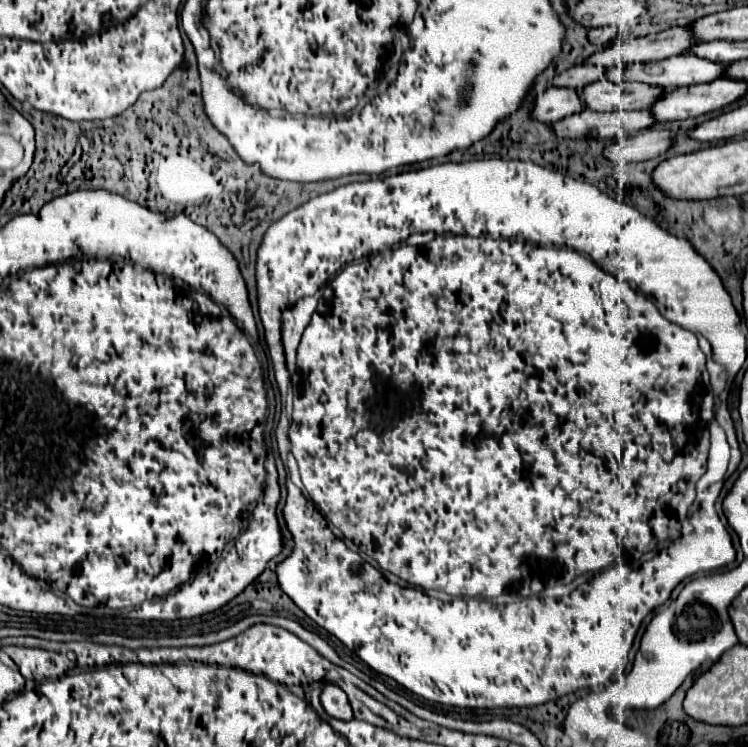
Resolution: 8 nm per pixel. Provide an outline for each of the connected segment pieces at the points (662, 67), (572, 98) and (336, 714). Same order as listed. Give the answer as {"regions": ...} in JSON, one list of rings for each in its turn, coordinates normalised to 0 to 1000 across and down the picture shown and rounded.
{"regions":[[[[906,72],[906,75],[896,75],[888,80],[877,80],[877,83],[864,83],[864,86],[840,86],[840,88],[826,88],[826,91],[816,91],[807,104],[829,112],[829,110],[861,110],[869,115],[882,115],[882,118],[906,118],[906,115],[925,115],[925,112],[939,112],[939,110],[952,110],[957,104],[963,104],[968,99],[968,88],[957,86],[957,83],[944,83],[939,78],[930,75],[920,75],[920,72]]],[[[733,118],[727,126],[717,129],[709,155],[719,163],[738,166],[775,147],[781,147],[781,142],[775,145],[775,131],[770,129],[770,120],[765,123],[759,118]]],[[[436,916],[433,924],[430,924],[430,929],[428,929],[428,937],[430,937],[430,945],[433,945],[433,950],[436,950],[439,959],[459,965],[472,963],[472,952],[468,948],[465,932],[449,916]]]]}

